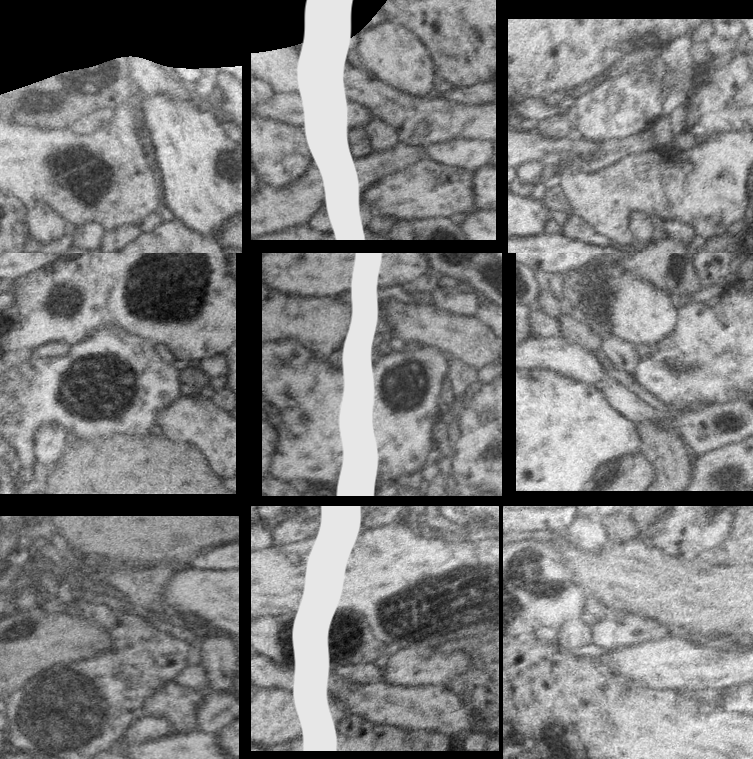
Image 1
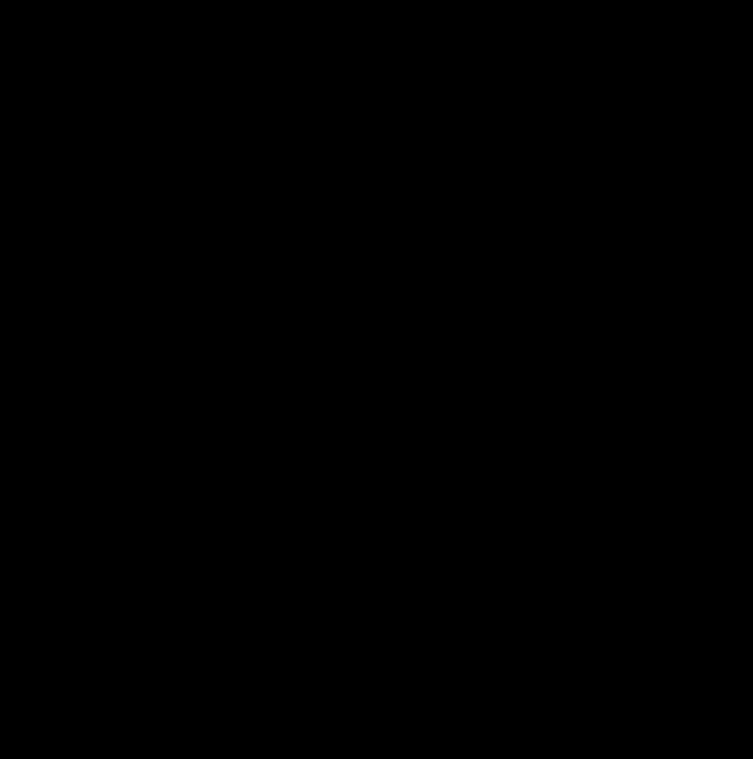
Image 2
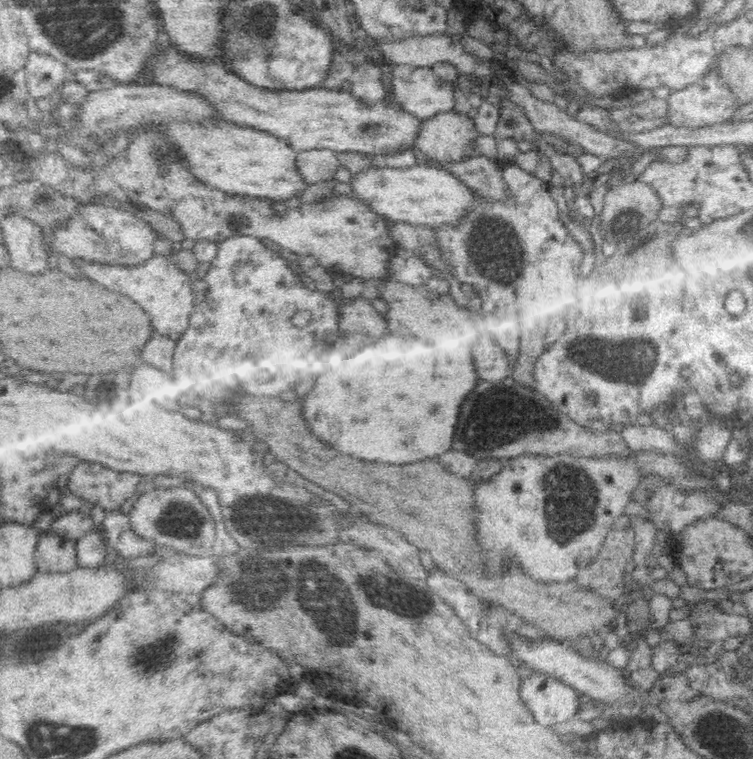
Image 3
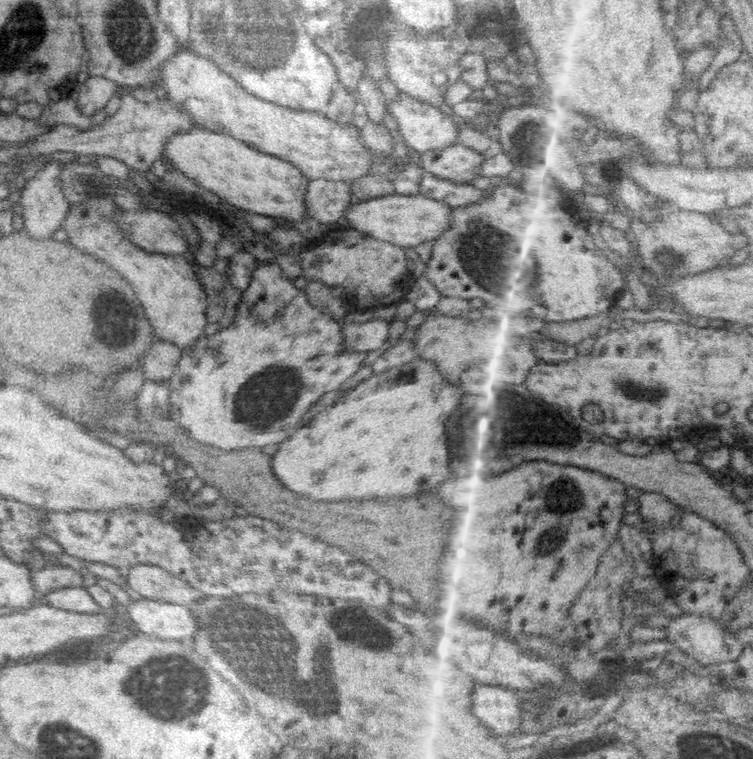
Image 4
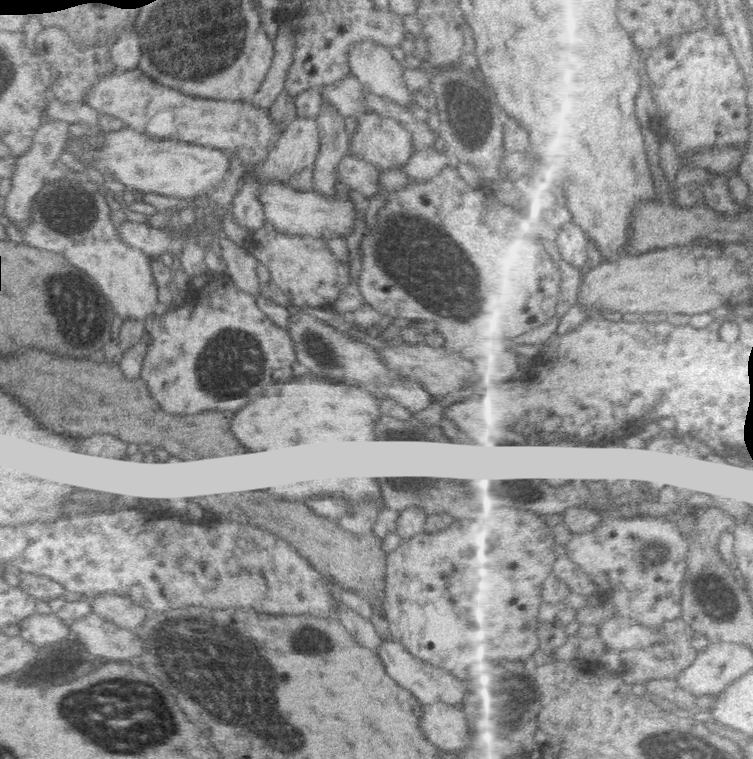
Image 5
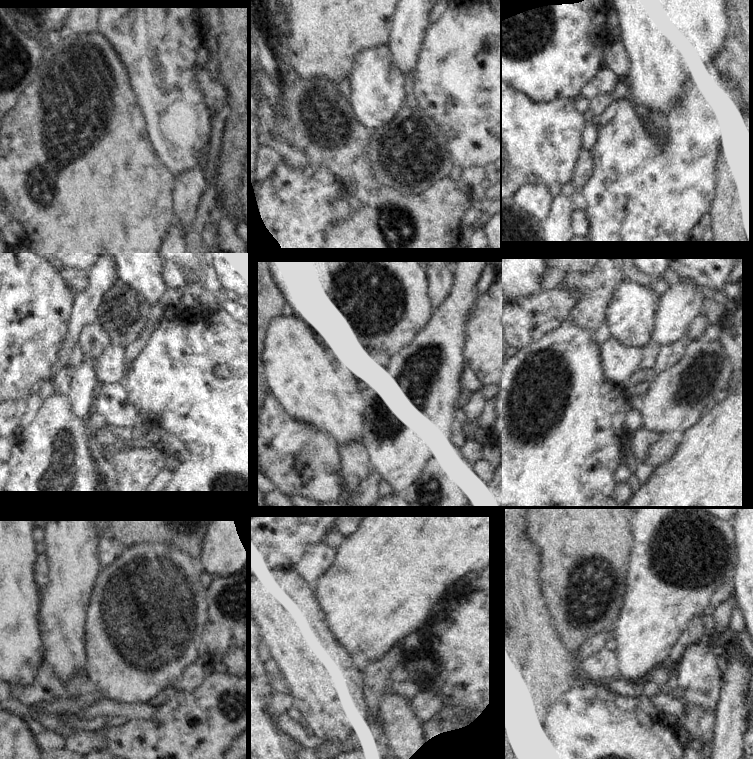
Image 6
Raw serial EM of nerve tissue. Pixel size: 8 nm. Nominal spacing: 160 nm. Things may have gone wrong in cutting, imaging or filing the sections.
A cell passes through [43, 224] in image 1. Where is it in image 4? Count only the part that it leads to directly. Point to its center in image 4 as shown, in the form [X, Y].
[93, 96]

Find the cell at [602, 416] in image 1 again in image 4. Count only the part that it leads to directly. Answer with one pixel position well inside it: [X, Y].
[378, 437]

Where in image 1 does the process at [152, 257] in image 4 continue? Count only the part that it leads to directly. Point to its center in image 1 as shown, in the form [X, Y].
[198, 421]

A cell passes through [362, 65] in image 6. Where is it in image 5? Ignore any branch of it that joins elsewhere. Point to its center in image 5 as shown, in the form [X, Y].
[448, 728]

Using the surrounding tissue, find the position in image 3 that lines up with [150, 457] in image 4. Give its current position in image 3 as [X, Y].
[166, 408]

